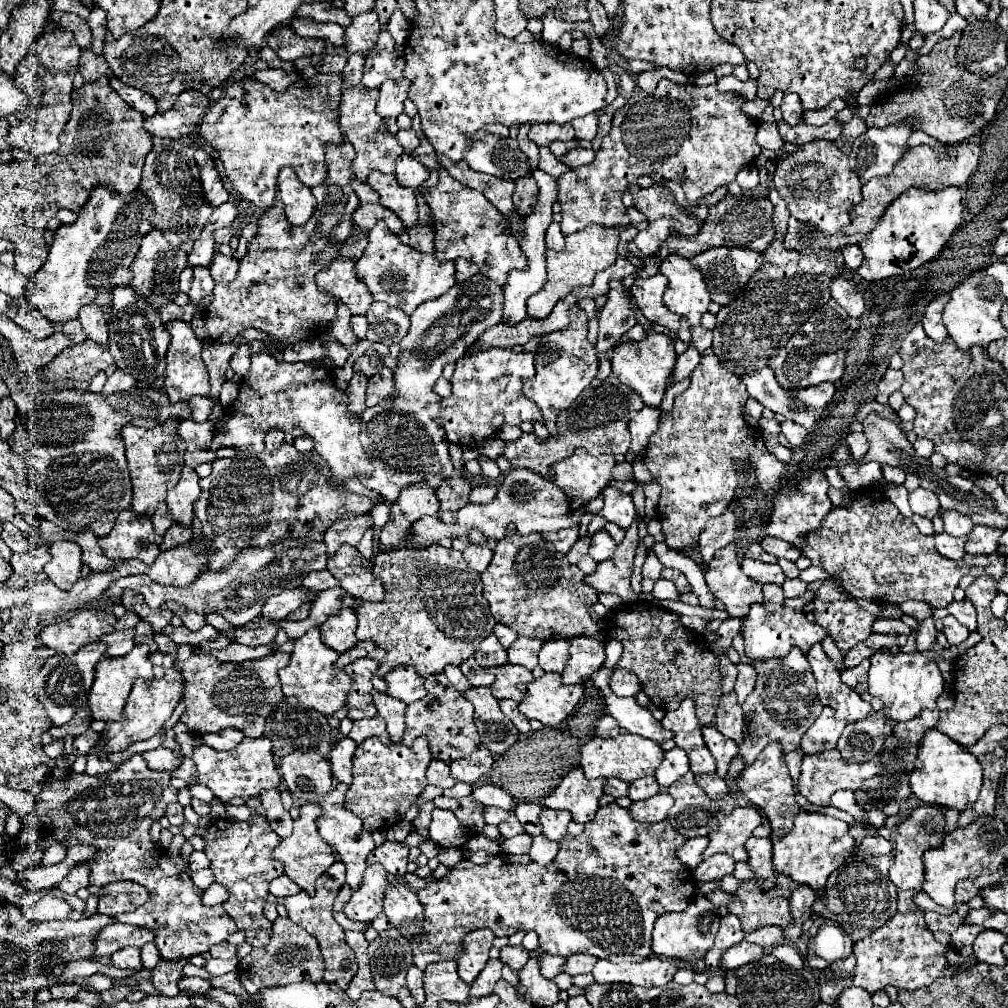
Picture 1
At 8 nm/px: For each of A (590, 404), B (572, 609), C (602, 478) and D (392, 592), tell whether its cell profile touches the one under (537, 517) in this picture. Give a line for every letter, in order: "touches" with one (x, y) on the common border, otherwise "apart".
A: touches (533, 471)
B: touches (519, 532)
C: touches (561, 491)
D: touches (424, 547)

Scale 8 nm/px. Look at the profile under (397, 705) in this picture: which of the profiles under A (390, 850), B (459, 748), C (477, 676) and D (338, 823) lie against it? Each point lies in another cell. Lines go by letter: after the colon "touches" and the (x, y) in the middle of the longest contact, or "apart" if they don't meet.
A: apart
B: touches (404, 723)
C: apart
D: apart

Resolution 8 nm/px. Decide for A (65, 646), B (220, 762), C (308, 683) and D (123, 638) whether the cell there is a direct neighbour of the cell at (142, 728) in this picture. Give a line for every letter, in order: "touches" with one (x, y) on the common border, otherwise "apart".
A: apart
B: apart
C: apart
D: apart

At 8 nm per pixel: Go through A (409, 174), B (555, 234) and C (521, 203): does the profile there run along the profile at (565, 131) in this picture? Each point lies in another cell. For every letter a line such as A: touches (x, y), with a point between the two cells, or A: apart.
A: apart
B: apart
C: apart

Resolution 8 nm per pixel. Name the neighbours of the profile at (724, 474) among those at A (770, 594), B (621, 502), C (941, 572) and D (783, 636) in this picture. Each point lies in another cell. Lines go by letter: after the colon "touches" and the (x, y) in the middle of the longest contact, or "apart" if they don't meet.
A: apart
B: apart
C: touches (815, 528)
D: apart

